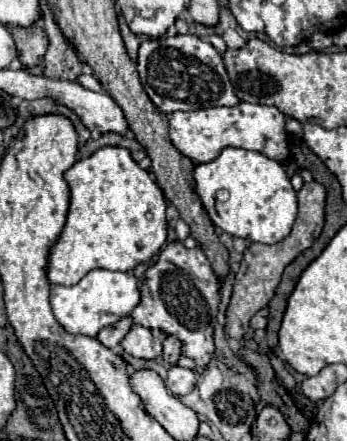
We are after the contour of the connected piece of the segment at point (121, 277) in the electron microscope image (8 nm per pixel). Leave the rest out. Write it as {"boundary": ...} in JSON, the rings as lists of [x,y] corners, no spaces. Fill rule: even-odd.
{"boundary":[[[92,270],[74,286],[52,286],[50,304],[60,326],[70,334],[96,336],[104,326],[118,322],[128,316],[134,306],[138,306],[140,292],[138,282],[130,272],[110,272],[110,270]]]}

